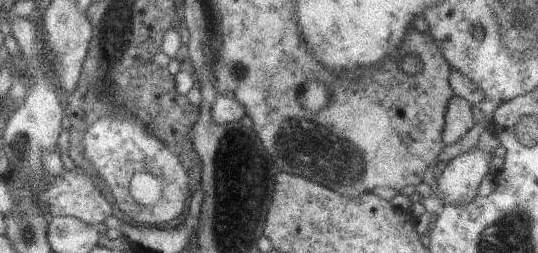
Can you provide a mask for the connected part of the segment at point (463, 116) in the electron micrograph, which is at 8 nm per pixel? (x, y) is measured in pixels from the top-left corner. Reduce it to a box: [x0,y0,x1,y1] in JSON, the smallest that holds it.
[442,94,474,145]

